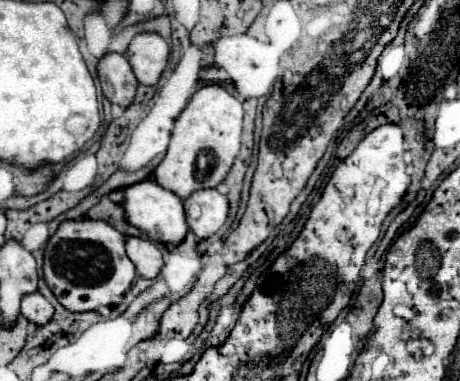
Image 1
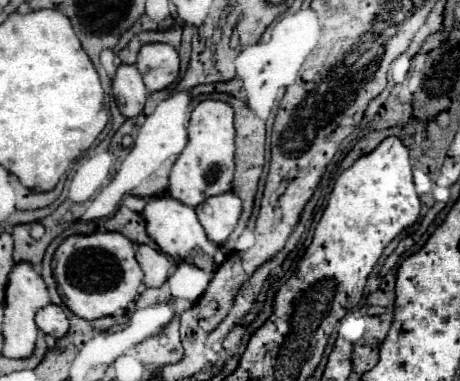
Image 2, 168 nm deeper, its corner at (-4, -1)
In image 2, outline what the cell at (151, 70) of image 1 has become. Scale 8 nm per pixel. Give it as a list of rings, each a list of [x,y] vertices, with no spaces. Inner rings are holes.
[[[146,44],[138,54],[136,68],[150,92],[166,90],[180,76],[180,58],[170,44]]]

